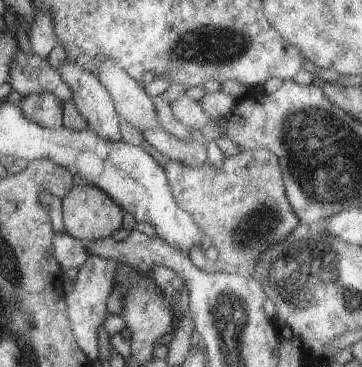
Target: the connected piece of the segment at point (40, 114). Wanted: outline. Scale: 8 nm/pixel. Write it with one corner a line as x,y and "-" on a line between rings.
50,92
29,93
21,96
17,108
36,125
58,129
62,126
62,102

